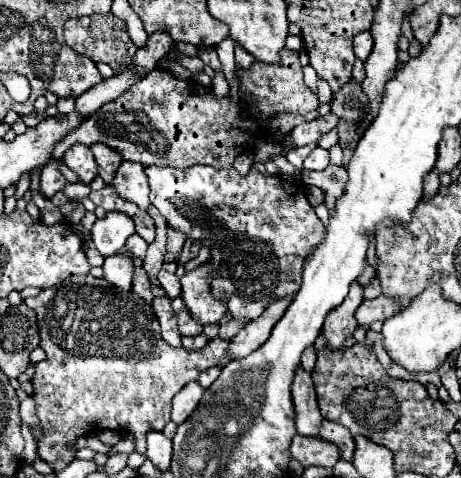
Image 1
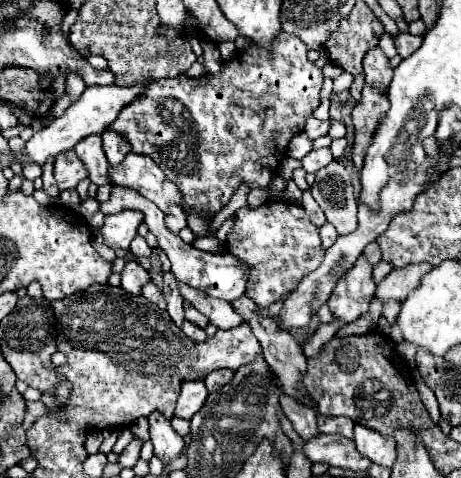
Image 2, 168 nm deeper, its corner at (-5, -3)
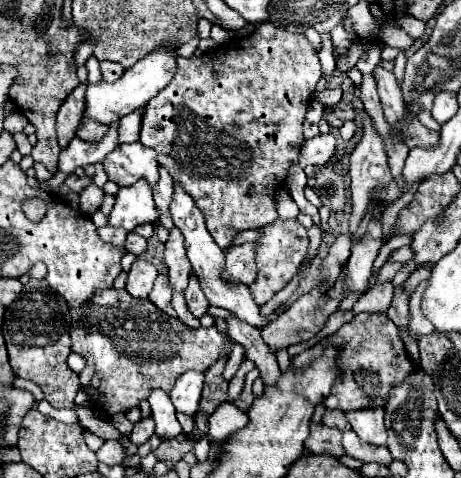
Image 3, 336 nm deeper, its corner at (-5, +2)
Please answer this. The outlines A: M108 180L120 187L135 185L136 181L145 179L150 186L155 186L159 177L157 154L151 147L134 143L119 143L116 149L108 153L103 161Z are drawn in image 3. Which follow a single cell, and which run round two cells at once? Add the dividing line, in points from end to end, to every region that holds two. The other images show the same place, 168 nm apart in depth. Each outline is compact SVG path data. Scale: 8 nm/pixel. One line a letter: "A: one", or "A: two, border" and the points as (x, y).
A: one

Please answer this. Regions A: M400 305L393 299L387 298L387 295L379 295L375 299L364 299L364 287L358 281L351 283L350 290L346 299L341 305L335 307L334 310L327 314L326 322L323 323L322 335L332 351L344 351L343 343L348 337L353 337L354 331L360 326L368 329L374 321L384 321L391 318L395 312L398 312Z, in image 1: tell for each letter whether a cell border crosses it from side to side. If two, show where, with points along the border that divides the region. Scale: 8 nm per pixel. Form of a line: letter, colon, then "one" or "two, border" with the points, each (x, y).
A: two, border (364, 299), (358, 305), (355, 312), (355, 322), (358, 326)

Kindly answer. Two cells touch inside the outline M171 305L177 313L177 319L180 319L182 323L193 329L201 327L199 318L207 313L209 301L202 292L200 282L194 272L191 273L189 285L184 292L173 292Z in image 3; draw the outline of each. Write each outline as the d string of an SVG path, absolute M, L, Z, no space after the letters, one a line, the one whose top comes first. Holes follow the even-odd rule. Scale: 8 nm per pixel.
M194 272L191 273L189 285L187 285L183 295L185 296L185 301L187 301L188 309L194 317L200 318L207 313L209 301L206 299L204 292L202 292L200 282Z
M173 292L171 305L172 308L174 308L174 311L177 313L177 319L180 319L182 323L193 327L193 329L201 327L199 318L194 317L194 315L190 313L183 292Z

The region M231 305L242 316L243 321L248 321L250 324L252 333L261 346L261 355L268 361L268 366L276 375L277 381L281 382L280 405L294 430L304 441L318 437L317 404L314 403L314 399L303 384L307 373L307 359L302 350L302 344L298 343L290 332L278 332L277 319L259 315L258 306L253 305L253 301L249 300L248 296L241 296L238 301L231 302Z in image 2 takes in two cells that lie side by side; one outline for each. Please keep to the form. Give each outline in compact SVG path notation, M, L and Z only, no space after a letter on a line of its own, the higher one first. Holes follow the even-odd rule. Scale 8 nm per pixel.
M241 296L238 301L231 302L231 305L242 316L243 321L248 321L250 324L252 333L261 346L261 355L268 361L268 366L276 375L277 381L281 382L281 389L287 393L287 396L300 402L301 407L317 411L317 404L314 403L314 399L303 384L304 376L307 373L307 359L302 350L302 344L298 343L290 332L278 332L277 319L259 315L258 306L253 305L253 301L249 300L248 296Z
M283 390L281 391L280 405L302 440L306 441L309 438L318 437L317 411L301 407L300 402L297 402L291 396L287 396L287 393Z

